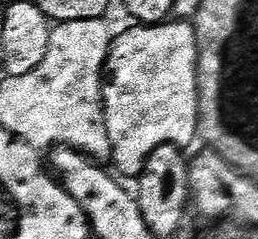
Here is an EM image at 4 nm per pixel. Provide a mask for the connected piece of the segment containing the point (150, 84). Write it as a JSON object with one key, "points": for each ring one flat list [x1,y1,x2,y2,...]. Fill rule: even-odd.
{"points":[[162,21,152,25,133,25,130,31,118,34,105,62,101,100,105,102,107,137,111,137,111,163,117,166,118,176,136,180,145,172,149,155,168,143,188,149,193,138,196,140,199,135,196,26,189,21]]}

